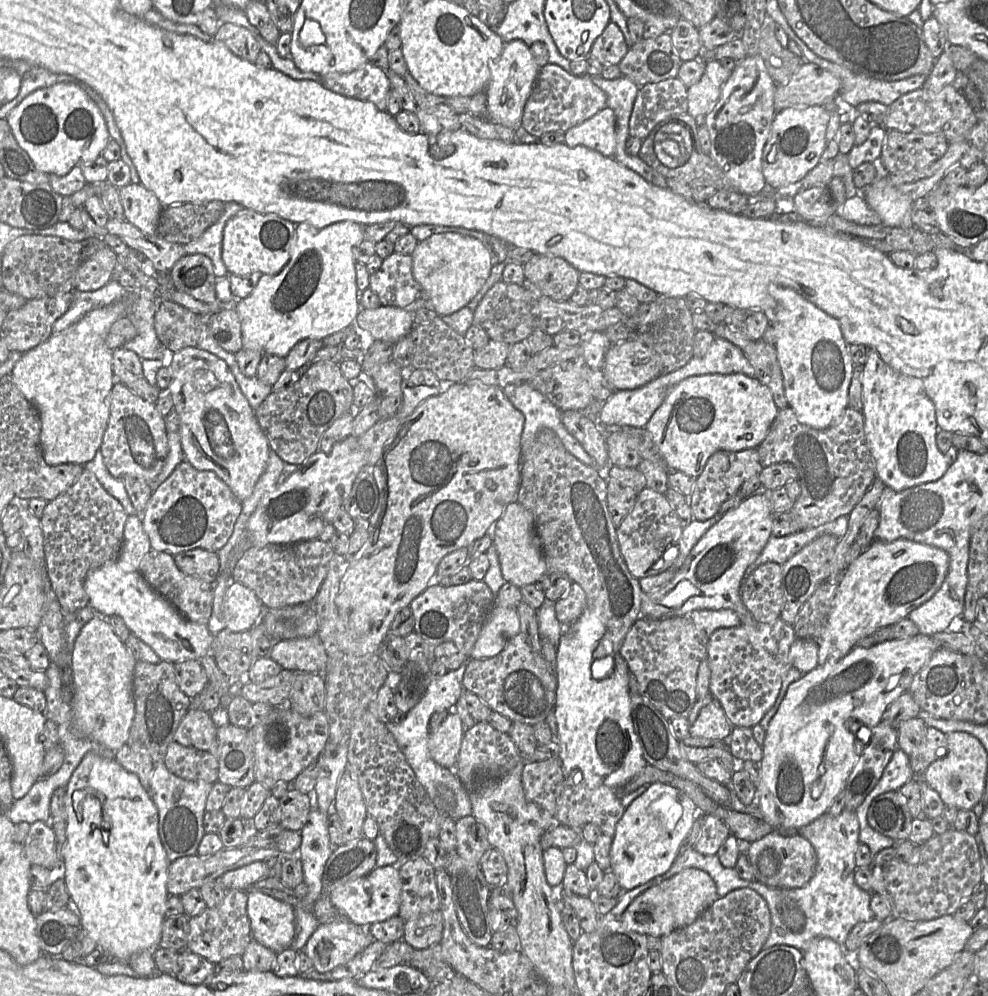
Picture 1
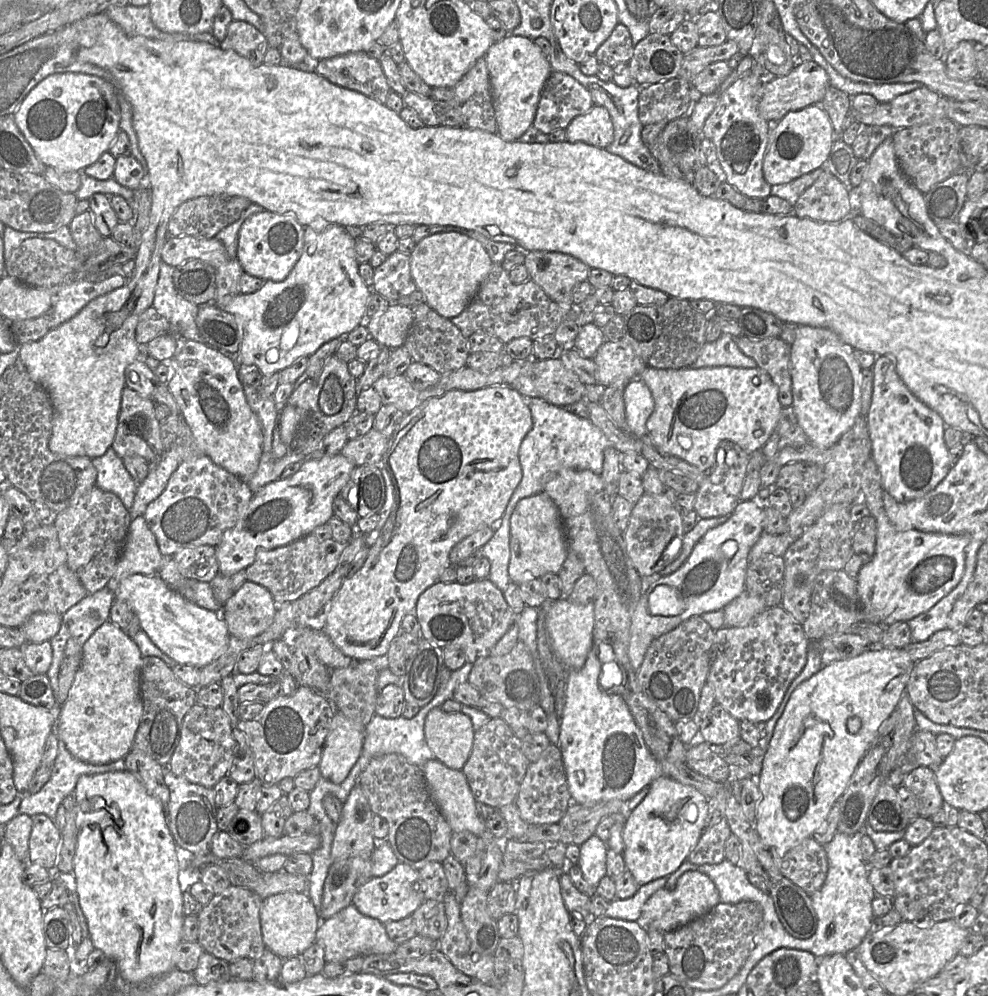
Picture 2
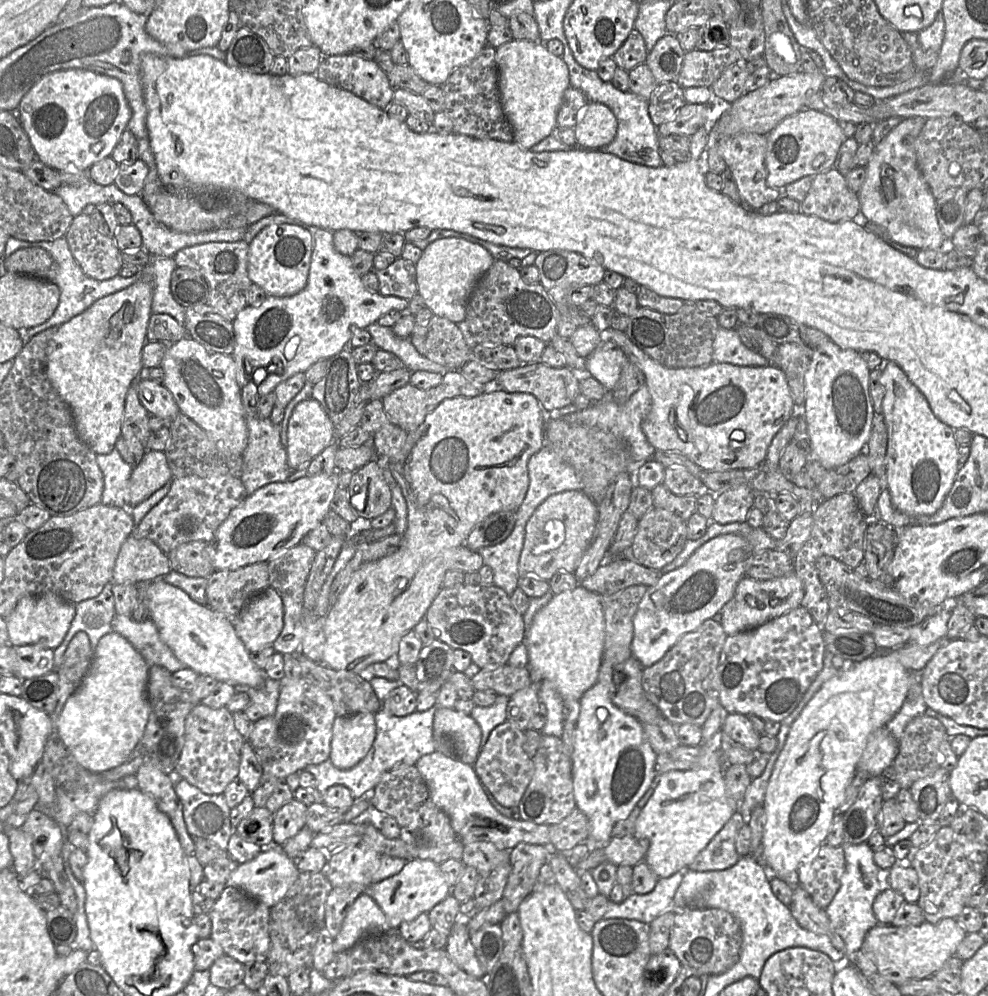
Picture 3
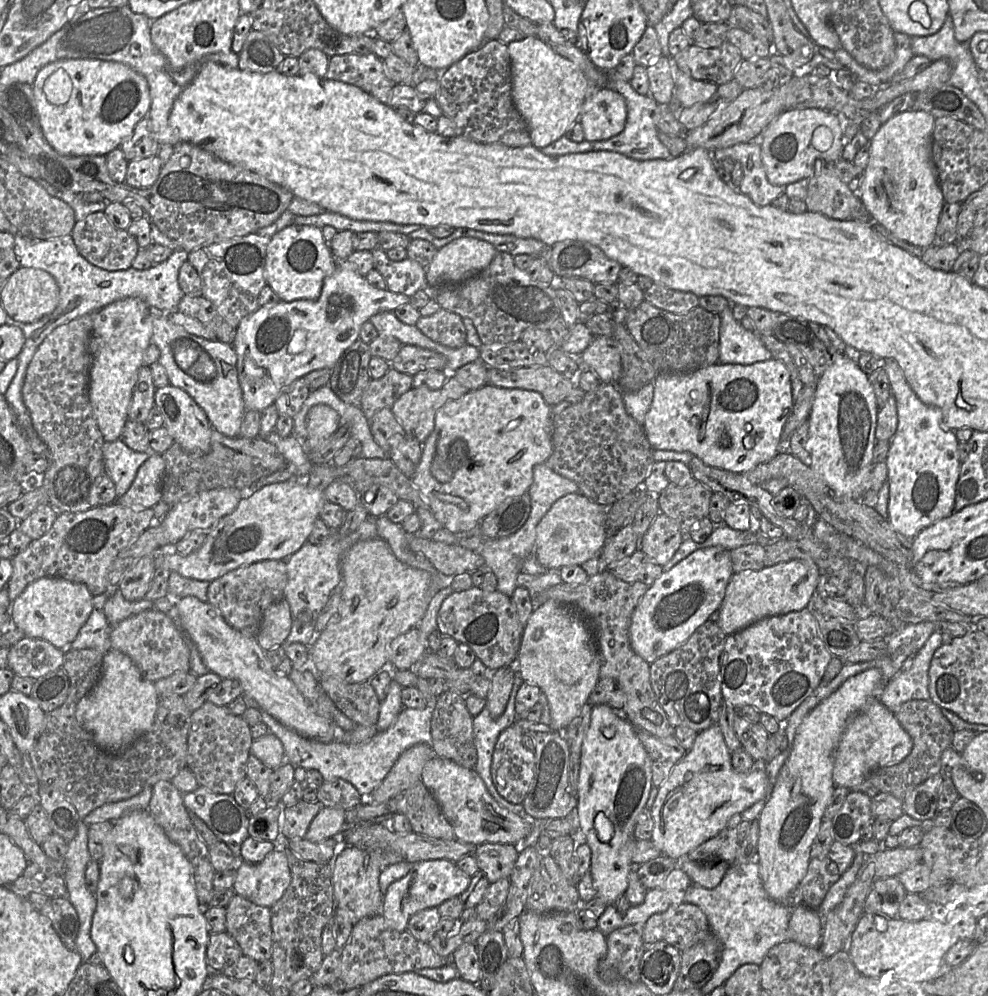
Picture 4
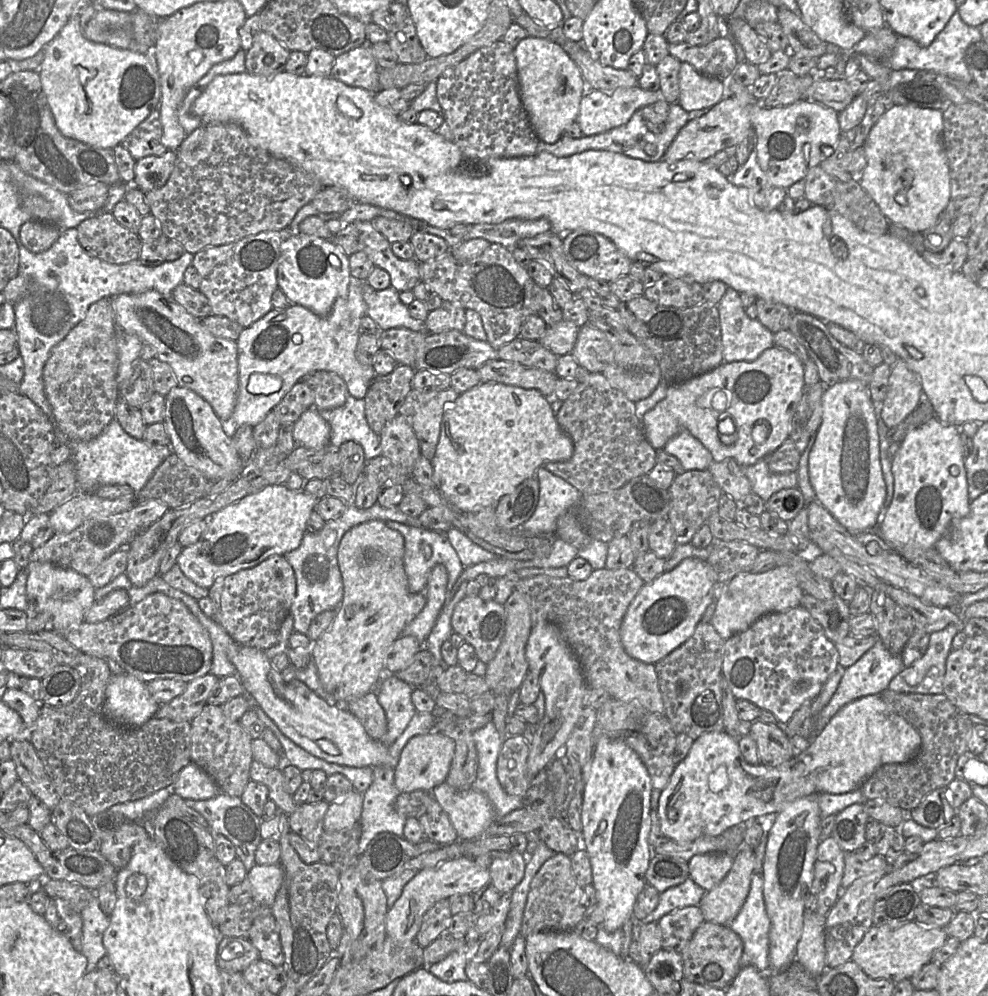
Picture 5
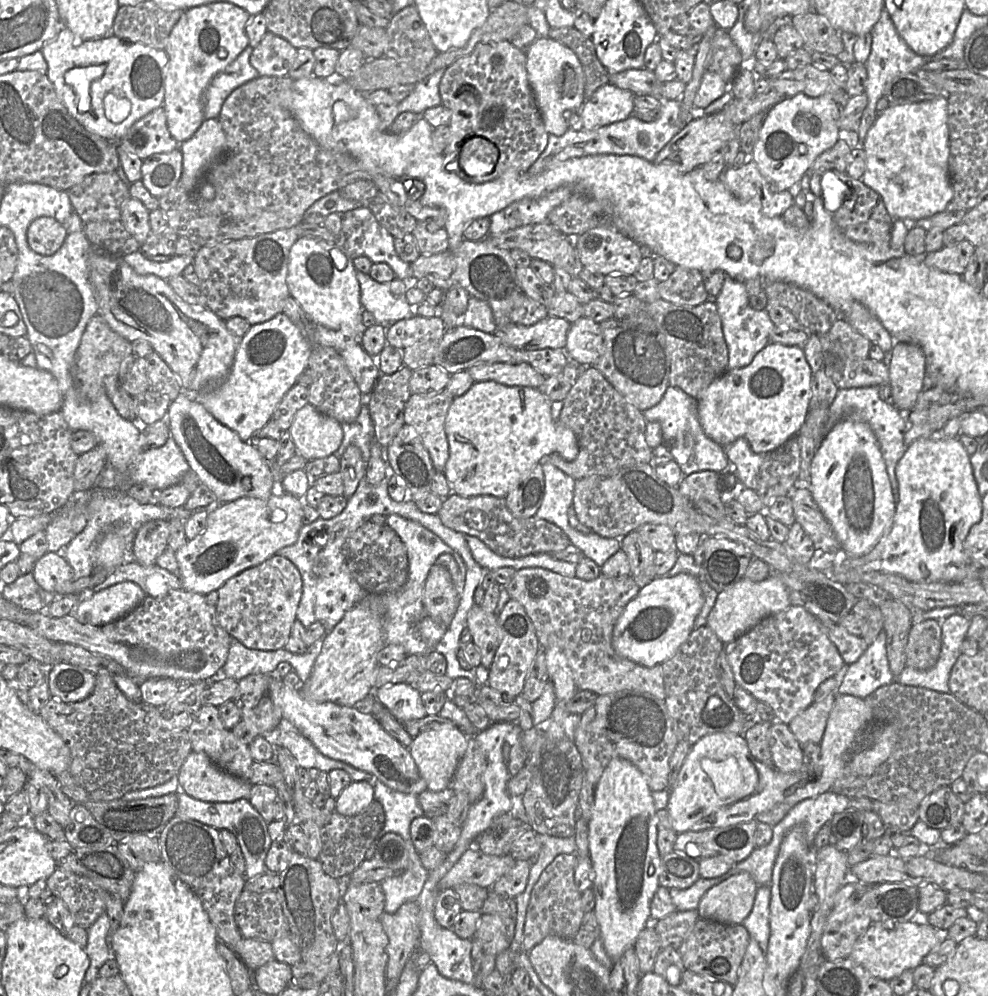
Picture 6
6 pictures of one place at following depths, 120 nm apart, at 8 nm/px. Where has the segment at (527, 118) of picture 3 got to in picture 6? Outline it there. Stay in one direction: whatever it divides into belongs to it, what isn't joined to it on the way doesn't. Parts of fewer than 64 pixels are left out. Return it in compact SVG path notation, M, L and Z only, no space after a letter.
M538 37L526 55L526 72L536 106L545 130L555 136L569 128L567 118L571 111L580 111L584 104L584 73L575 53L565 45L548 37Z

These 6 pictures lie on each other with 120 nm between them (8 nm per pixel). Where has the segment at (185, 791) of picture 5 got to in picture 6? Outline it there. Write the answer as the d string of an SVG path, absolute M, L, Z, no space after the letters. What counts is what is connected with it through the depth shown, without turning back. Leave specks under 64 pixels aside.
M192 751L178 772L180 790L205 802L250 799L253 784L228 774L202 752Z

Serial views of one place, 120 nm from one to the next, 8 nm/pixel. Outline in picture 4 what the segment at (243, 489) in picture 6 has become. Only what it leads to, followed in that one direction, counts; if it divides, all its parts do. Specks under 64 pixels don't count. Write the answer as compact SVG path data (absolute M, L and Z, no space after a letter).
M169 384L157 388L155 392L155 406L159 408L164 418L164 426L183 449L189 452L205 453L210 448L213 427L205 411L183 389Z

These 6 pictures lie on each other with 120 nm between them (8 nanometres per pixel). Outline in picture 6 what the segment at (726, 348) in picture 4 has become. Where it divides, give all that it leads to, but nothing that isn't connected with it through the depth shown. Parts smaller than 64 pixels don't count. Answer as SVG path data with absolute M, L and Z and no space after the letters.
M726 273L723 287L715 298L728 347L729 360L727 370L749 365L756 354L770 343L770 334L775 327L766 310L757 311L750 306L749 295L745 286L745 282L738 281Z

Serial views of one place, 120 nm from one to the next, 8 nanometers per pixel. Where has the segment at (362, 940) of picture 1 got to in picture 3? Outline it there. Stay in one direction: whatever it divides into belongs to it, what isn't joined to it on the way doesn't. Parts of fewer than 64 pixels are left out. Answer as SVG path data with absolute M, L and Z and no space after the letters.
M368 891L363 892L360 896L358 896L354 903L350 906L344 920L341 926L341 930L340 932L336 935L336 937L333 938L333 950L334 953L339 953L339 952L346 952L349 949L351 949L359 940L361 940L362 938L368 936L368 935L372 935L372 934L381 934L381 933L386 933L392 930L397 930L397 929L392 929L392 927L390 926L390 924L388 923L385 914L383 913L383 911L381 910L381 908L378 906L378 904L374 901L374 899L369 895Z

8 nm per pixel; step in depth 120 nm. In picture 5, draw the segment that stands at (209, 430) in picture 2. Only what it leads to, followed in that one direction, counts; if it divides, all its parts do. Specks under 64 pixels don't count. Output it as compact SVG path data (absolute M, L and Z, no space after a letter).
M155 290L138 294L118 294L111 299L114 321L117 331L137 336L143 343L149 343L156 349L156 358L169 364L172 368L177 384L188 388L206 400L219 419L226 423L232 416L238 393L238 353L237 344L229 340L214 336L198 319L189 314L172 297L165 297Z

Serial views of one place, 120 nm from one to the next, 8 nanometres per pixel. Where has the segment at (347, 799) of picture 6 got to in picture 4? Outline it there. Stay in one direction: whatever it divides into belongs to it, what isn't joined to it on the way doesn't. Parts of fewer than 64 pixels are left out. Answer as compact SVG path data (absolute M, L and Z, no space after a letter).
M323 807L312 820L304 839L311 842L336 839L346 826L346 810Z

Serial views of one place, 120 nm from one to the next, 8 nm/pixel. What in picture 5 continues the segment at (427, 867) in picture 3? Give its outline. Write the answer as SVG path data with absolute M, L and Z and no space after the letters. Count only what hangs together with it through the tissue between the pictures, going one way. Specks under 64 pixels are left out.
M459 856L445 861L435 868L419 870L404 886L401 896L386 914L387 936L399 944L409 944L415 941L425 913L436 902L449 899L457 894L473 894L490 880L489 870L478 866L474 859L468 856Z

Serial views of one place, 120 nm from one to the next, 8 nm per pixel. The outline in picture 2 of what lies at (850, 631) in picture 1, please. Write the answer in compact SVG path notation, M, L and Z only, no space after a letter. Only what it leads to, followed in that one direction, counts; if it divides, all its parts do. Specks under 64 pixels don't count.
M872 457L866 464L862 475L862 499L871 516L876 521L876 547L872 559L863 564L856 579L857 592L864 603L866 621L887 627L898 621L908 622L911 618L929 610L941 598L946 596L959 583L965 566L965 548L970 538L966 534L948 535L922 532L916 529L897 530L889 521L883 503L882 480Z

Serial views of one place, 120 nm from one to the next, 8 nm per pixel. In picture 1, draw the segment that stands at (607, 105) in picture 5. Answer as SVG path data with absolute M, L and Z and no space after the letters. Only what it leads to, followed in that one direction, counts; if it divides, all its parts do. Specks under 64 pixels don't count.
M605 107L564 134L564 143L569 147L582 145L606 157L613 157L616 148L615 113L611 108Z

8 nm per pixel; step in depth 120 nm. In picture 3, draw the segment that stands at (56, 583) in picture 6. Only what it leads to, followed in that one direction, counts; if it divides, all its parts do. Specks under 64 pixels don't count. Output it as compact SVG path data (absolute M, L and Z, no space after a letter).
M54 593L23 597L6 618L9 644L13 647L39 644L56 649L63 642L75 616L75 604Z

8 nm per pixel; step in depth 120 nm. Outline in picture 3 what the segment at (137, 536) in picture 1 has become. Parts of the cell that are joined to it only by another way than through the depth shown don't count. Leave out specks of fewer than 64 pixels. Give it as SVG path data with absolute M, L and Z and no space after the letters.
M133 533L123 542L113 569L113 584L137 584L160 579L172 571L168 554L148 538L136 538Z

